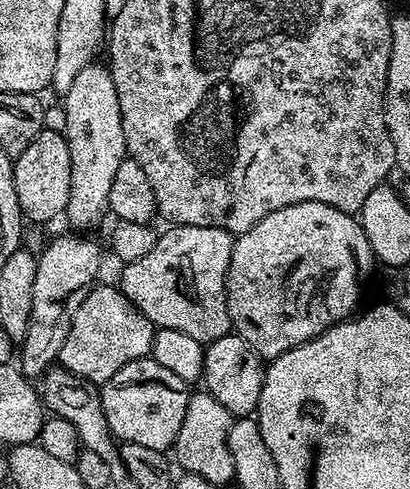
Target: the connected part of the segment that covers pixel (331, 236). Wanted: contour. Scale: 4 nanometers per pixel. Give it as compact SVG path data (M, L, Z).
M303 202L294 204L290 208L282 208L278 212L270 212L270 216L266 216L266 220L258 220L258 224L254 224L254 228L239 235L232 243L228 279L224 282L224 290L228 294L228 311L232 329L242 336L242 340L246 340L246 344L250 344L250 348L258 351L261 358L271 360L282 356L295 346L306 344L311 338L316 338L322 332L326 332L331 326L336 326L353 317L354 311L357 309L355 306L360 302L360 281L363 280L364 274L371 272L372 266L374 267L374 255L370 248L370 240L366 240L366 232L353 215L338 212L338 208L330 208L330 204L318 204L317 202Z

